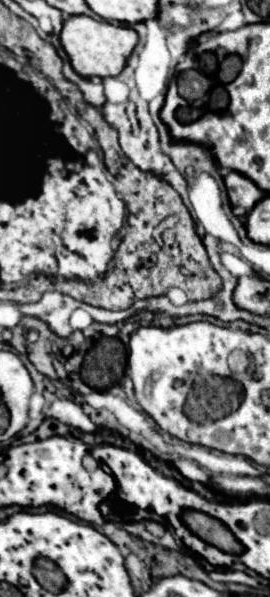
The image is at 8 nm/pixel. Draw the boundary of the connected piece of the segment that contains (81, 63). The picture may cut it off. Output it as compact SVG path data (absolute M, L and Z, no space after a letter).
M71 16L67 22L63 22L59 40L61 40L65 54L69 56L73 70L79 76L105 78L105 76L117 76L123 70L129 54L133 52L133 48L137 44L137 32L129 26L101 22L101 20L93 20L89 16Z

